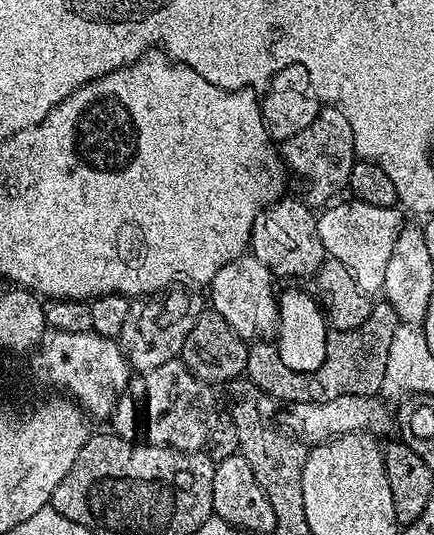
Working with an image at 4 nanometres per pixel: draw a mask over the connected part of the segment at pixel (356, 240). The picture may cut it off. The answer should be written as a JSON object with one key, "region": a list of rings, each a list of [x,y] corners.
{"region":[[[353,199],[341,201],[317,214],[320,241],[333,260],[344,263],[344,267],[352,271],[356,283],[365,293],[377,294],[384,283],[384,267],[388,267],[388,259],[392,259],[392,247],[396,247],[396,239],[404,228],[401,208],[372,207],[372,203]]]}

